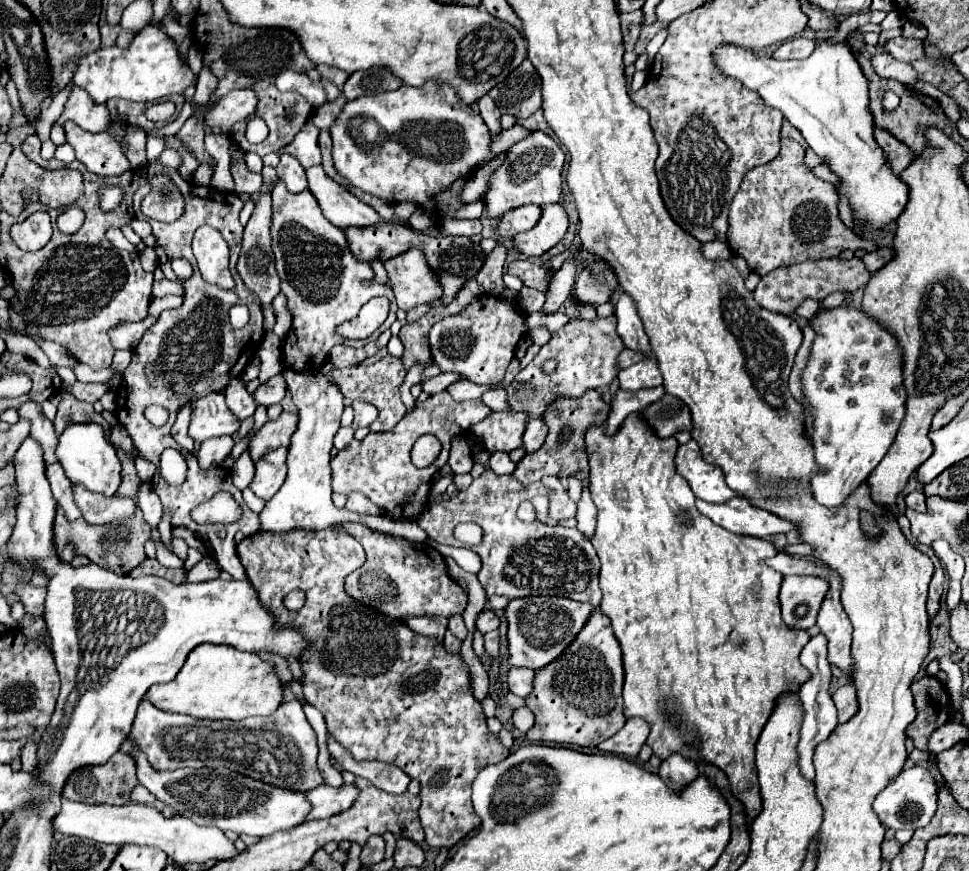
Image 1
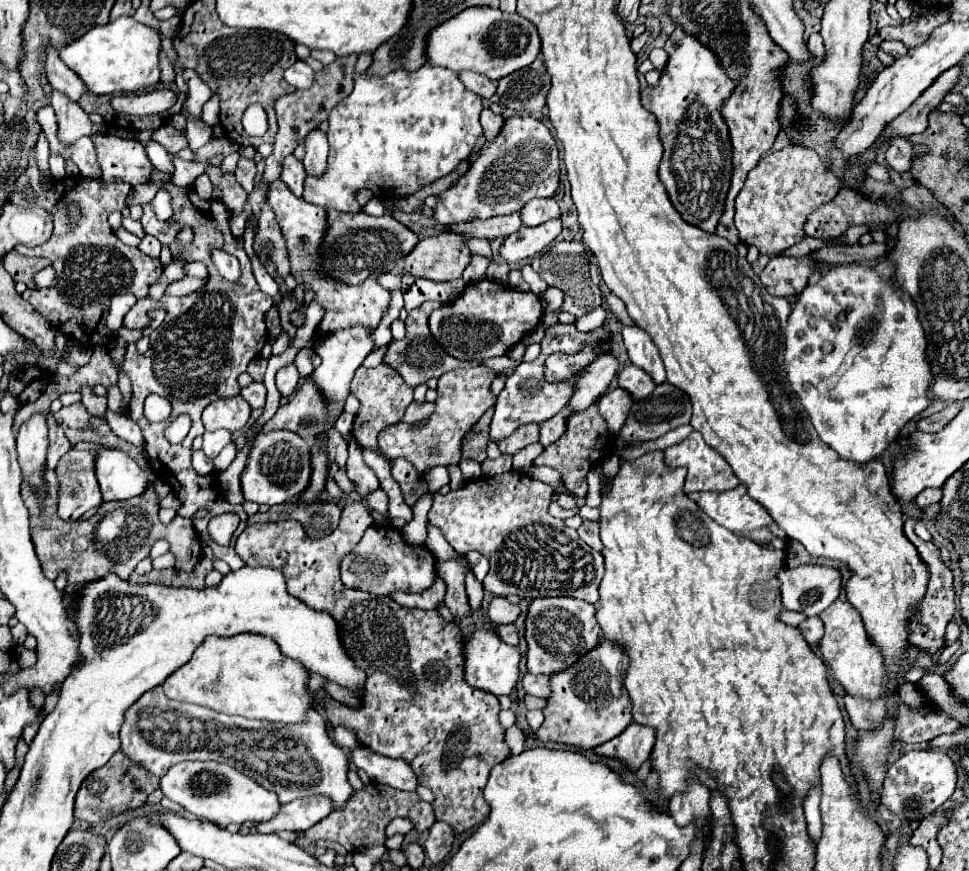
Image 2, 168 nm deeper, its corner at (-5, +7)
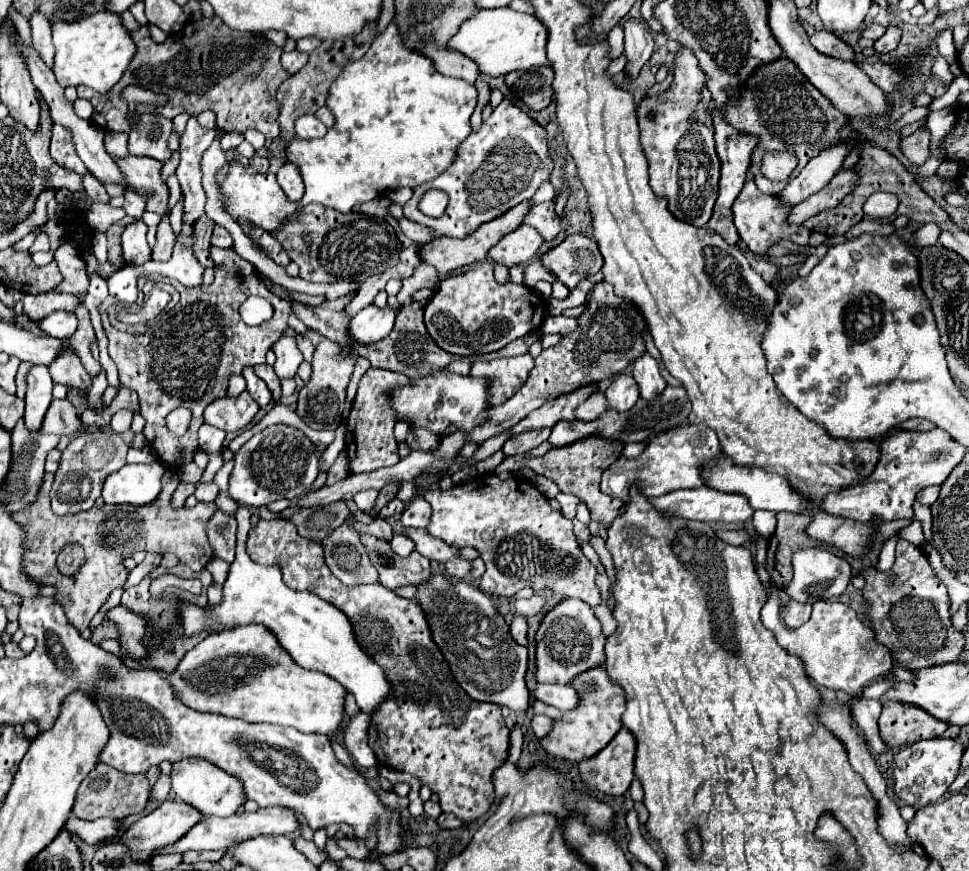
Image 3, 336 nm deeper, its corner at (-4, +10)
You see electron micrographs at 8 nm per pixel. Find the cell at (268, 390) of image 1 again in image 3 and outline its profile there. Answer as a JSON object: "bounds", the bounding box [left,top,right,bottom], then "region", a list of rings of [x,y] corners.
{"bounds":[272,337,302,379],"region":[[[282,337],[272,351],[276,353],[276,363],[274,363],[274,371],[280,379],[284,377],[294,377],[300,363],[302,363],[302,353],[298,351],[294,337]]]}

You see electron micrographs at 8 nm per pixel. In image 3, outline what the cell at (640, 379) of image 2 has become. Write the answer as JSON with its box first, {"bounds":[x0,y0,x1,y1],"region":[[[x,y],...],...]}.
{"bounds":[604,375,640,413],"region":[[[618,375],[612,381],[612,385],[604,391],[604,397],[608,401],[608,409],[616,409],[622,413],[622,411],[628,411],[640,399],[640,391],[632,377]]]}

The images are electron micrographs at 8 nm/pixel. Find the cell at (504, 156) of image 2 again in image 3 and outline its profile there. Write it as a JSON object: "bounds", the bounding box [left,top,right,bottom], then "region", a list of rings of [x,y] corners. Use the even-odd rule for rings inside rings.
{"bounds":[404,99,552,239],"region":[[[504,99],[494,107],[492,115],[482,121],[480,131],[472,131],[464,143],[456,149],[452,165],[436,179],[422,183],[414,189],[414,195],[404,205],[404,217],[432,229],[432,237],[456,237],[464,239],[476,231],[482,223],[492,221],[512,209],[514,205],[532,199],[536,189],[550,179],[552,159],[548,155],[546,131],[528,113]],[[428,189],[442,189],[448,193],[450,203],[442,217],[432,219],[418,211],[418,201]]]}

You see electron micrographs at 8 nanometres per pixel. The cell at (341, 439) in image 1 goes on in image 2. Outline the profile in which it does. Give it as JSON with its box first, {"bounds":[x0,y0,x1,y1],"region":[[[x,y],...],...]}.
{"bounds":[347,440,379,494],"region":[[[349,440],[349,458],[347,458],[347,478],[351,478],[357,488],[363,488],[363,494],[369,494],[371,490],[379,488],[379,480],[373,474],[373,470],[363,462],[361,448],[357,446],[357,440]]]}

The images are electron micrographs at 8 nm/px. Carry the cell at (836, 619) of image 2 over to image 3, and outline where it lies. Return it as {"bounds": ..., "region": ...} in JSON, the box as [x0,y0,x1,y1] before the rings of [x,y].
{"bounds":[762,587,892,755],"region":[[[770,587],[770,597],[768,603],[762,609],[762,623],[766,629],[770,629],[776,635],[776,641],[794,657],[800,657],[802,665],[806,667],[806,675],[816,683],[816,685],[824,685],[828,689],[834,691],[846,691],[852,695],[852,705],[854,705],[854,719],[858,723],[858,727],[864,733],[864,739],[870,747],[870,751],[874,755],[886,753],[888,745],[884,743],[884,739],[878,733],[878,717],[882,711],[880,701],[868,701],[868,699],[860,699],[860,693],[866,685],[870,685],[874,679],[878,679],[880,675],[886,675],[892,667],[892,655],[884,645],[878,645],[874,641],[874,633],[868,625],[864,625],[858,615],[838,603],[838,601],[820,601],[814,603],[814,611],[812,617],[808,619],[808,623],[804,623],[798,629],[788,629],[784,627],[784,623],[780,621],[780,599],[781,589]]]}

